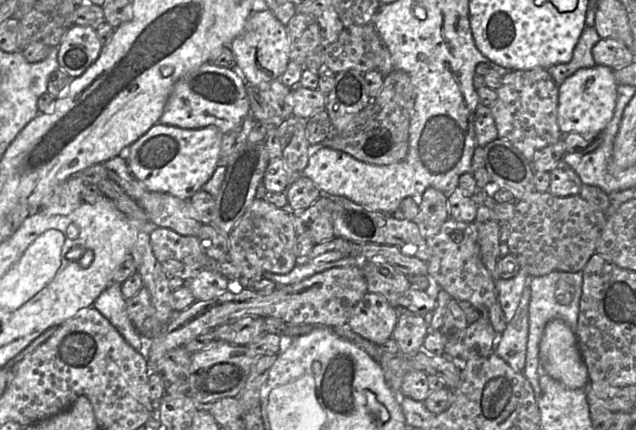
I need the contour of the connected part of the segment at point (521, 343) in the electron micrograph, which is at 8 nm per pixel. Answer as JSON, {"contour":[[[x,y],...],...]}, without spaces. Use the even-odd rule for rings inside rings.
{"contour":[[[529,276],[526,279],[526,285],[524,287],[516,313],[513,319],[507,323],[506,329],[501,334],[499,334],[495,347],[495,353],[499,357],[508,363],[513,370],[522,373],[526,363],[527,343],[529,336],[529,303],[531,299],[530,280],[532,277],[535,276]]]}

